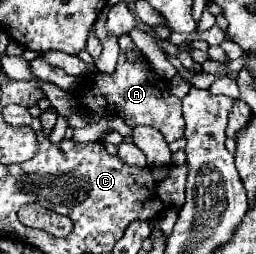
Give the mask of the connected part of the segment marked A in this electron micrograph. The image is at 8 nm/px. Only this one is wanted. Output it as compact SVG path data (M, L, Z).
M120 53L116 71L112 75L96 73L94 79L86 77L80 83L80 89L74 91L74 97L78 101L80 113L88 117L88 125L94 125L106 117L120 117L128 127L148 125L158 129L168 143L184 137L182 101L168 91L168 83L158 77L146 57L140 57L136 63L132 63L124 53Z

